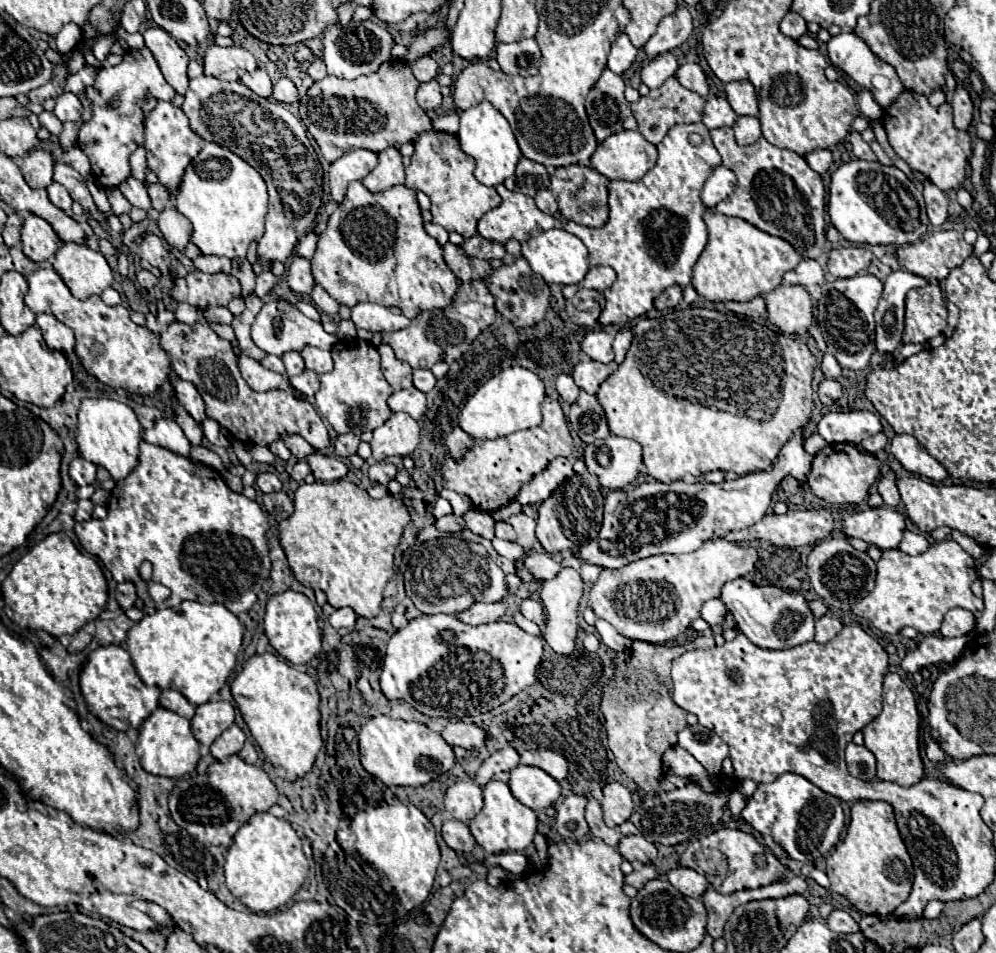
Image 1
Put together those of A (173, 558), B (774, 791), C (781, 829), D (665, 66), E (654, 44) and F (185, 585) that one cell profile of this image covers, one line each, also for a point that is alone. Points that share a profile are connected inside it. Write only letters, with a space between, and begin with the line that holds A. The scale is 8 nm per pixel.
A F
B C
D
E

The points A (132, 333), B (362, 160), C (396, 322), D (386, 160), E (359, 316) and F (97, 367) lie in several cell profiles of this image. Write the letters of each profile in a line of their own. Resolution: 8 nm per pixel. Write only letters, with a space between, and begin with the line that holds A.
A F
B
C E
D

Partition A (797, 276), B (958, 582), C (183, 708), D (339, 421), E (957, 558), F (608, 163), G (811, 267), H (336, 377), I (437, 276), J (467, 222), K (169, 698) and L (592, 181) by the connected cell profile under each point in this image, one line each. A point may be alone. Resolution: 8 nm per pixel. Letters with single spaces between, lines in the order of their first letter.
A G
B E
C K
D H
F
I
J
L

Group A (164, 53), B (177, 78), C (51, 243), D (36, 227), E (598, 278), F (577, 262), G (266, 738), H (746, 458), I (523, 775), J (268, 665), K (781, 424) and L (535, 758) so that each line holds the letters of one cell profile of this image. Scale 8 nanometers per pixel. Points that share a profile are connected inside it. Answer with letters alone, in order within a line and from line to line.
A B
C D
E
F
G J
H K
I
L

